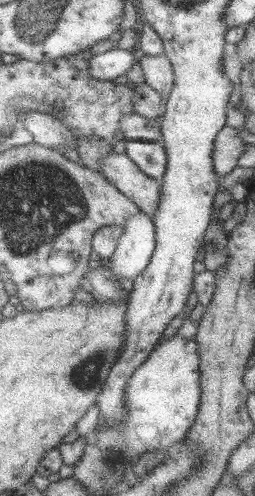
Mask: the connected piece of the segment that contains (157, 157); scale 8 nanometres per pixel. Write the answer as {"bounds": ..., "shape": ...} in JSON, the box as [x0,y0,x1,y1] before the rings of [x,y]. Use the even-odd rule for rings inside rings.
{"bounds":[126,141,167,179],"shape":[[[126,141],[126,154],[136,165],[150,177],[161,179],[167,166],[167,153],[161,141],[136,142]]]}

